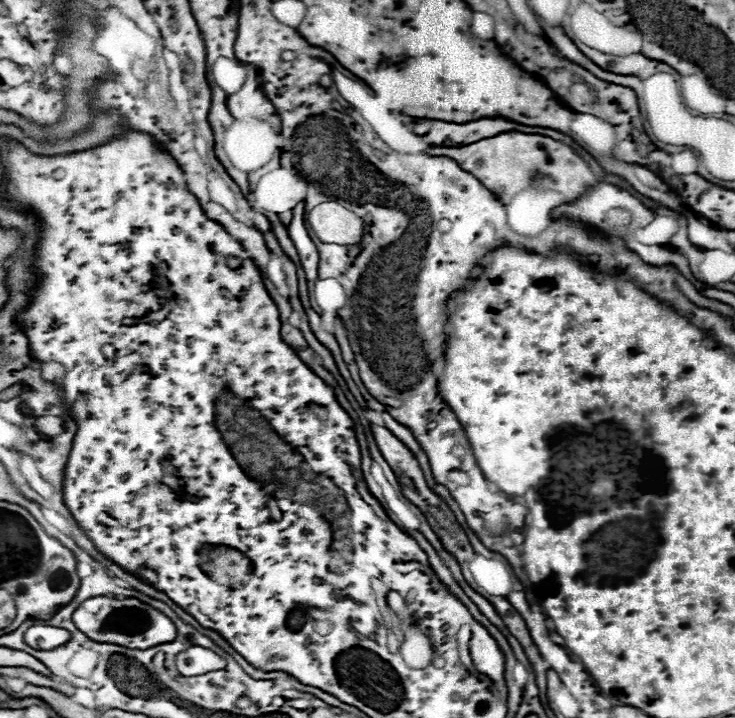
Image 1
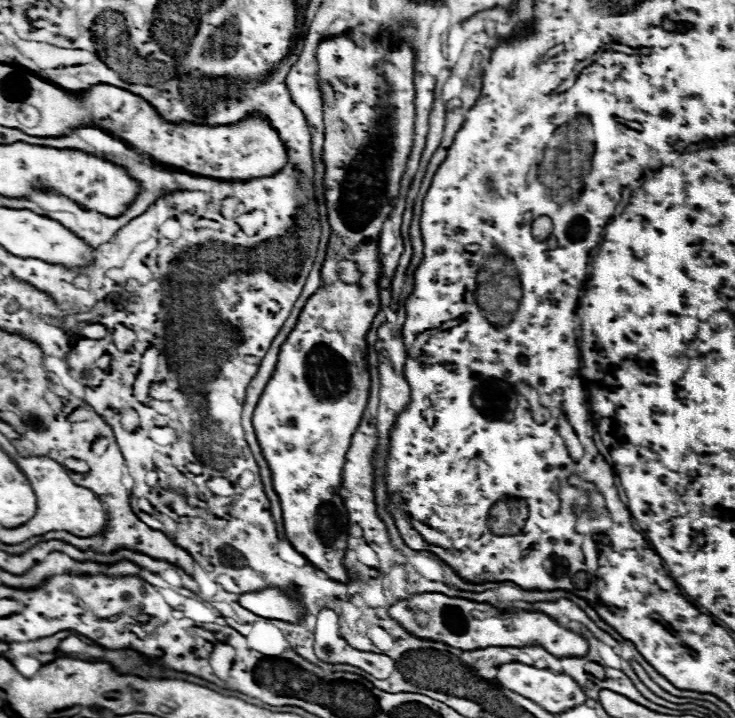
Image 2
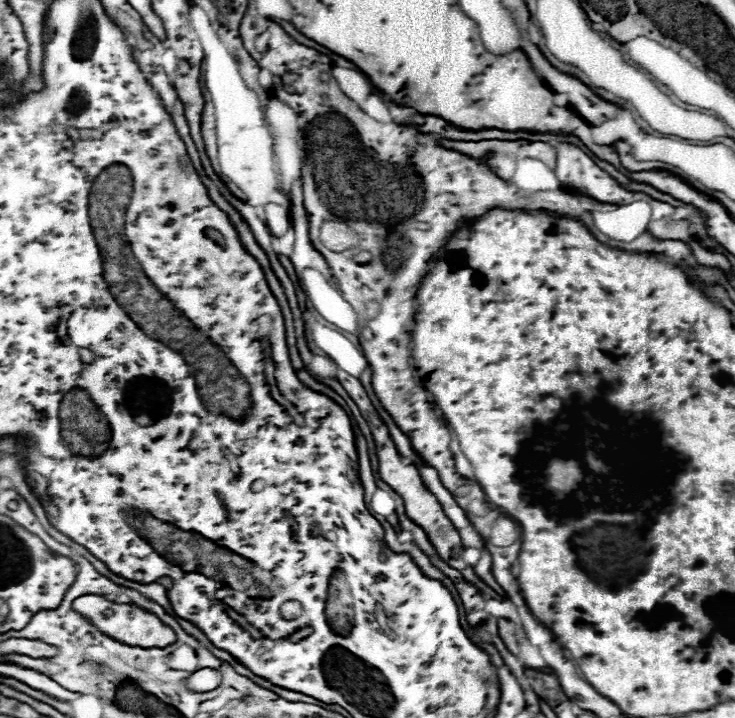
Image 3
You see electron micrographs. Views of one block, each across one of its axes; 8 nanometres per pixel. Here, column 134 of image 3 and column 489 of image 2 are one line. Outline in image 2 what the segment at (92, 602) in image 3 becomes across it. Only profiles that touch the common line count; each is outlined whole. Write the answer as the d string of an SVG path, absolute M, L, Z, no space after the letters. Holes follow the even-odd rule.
M424 592L406 600L398 600L394 606L388 608L388 614L400 626L412 632L412 636L420 636L422 640L436 640L460 650L476 650L476 648L488 648L488 646L524 648L528 644L540 644L546 652L552 652L552 656L582 658L588 654L588 642L580 634L562 628L556 620L540 612L514 612L514 610L500 612L490 604L450 598L438 592ZM418 610L426 610L430 614L430 624L426 628L420 628L414 622L414 614Z

